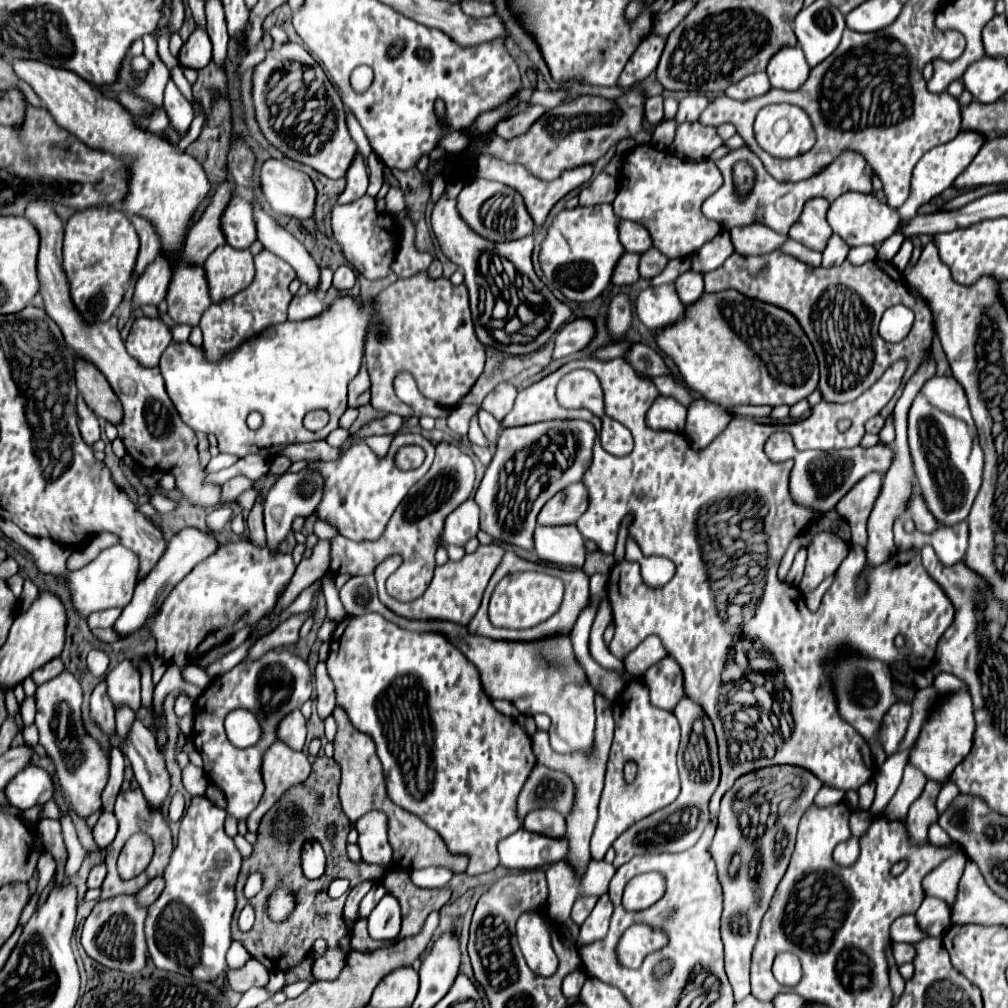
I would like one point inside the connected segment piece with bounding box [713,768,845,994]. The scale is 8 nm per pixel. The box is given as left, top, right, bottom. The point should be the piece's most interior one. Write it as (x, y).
(749, 872)

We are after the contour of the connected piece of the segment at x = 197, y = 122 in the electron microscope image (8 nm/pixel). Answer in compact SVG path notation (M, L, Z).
M198 104L198 106L200 109L199 115L196 115L194 117L187 134L180 140L177 145L181 152L186 151L189 144L194 142L199 137L201 128L203 127L204 121L206 119L205 110L200 104Z

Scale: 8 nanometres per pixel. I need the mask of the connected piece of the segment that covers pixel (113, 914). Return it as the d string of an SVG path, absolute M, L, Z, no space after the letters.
M129 894L115 896L109 900L101 900L95 904L93 912L87 916L83 924L81 944L85 952L99 964L107 968L115 968L127 974L135 974L143 970L147 960L147 944L143 934L143 922L145 922L147 910L139 908L135 904L135 898Z

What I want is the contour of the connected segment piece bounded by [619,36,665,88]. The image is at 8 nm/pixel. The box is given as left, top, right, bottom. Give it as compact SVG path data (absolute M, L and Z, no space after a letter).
M651 36L643 40L633 52L633 56L629 58L629 62L625 64L625 70L621 72L621 78L619 78L619 86L627 88L645 80L657 68L663 44L665 44L665 38L659 38L659 36Z

